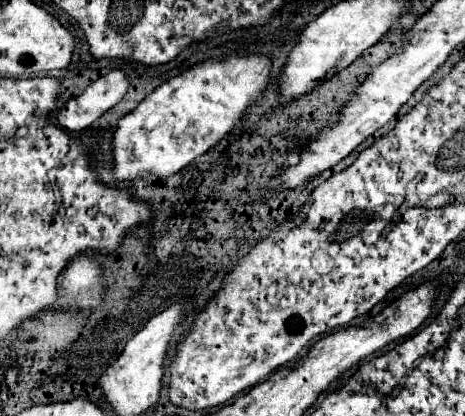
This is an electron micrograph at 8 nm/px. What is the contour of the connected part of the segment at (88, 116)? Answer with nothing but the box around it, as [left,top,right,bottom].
[57,68,130,132]

